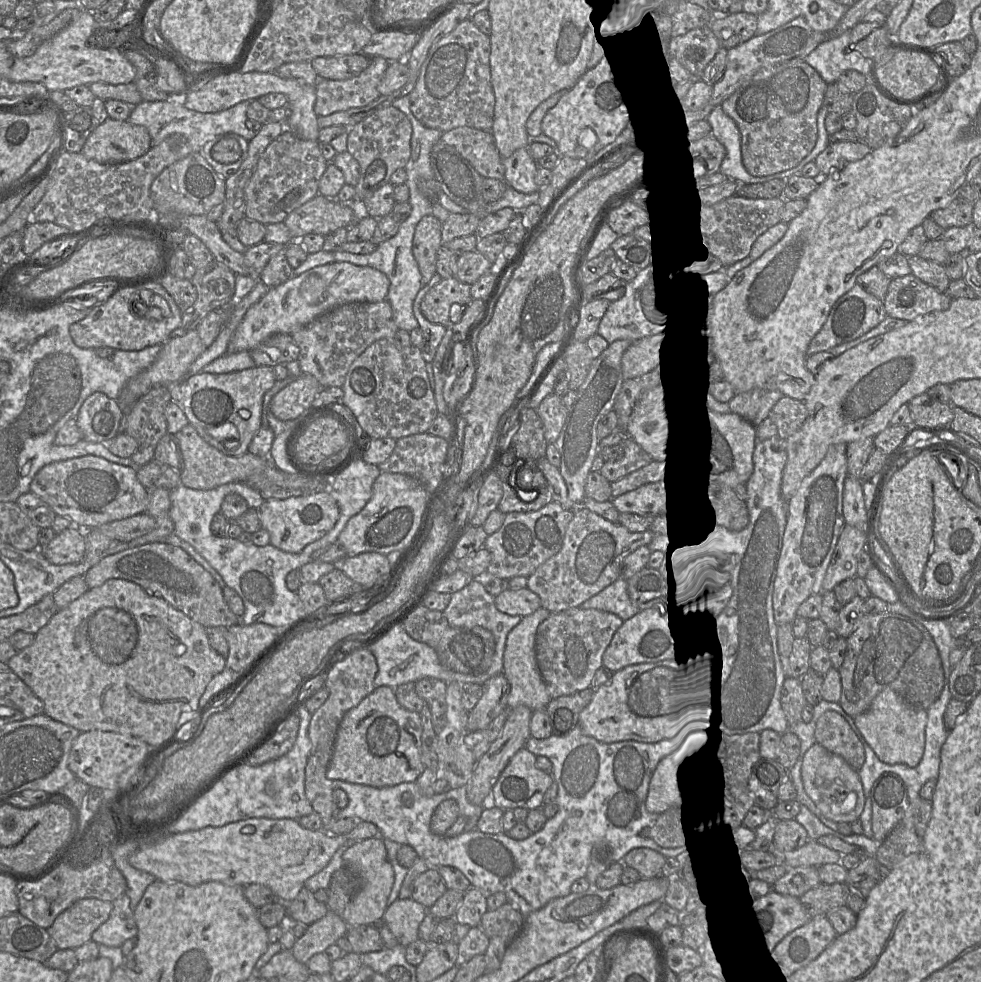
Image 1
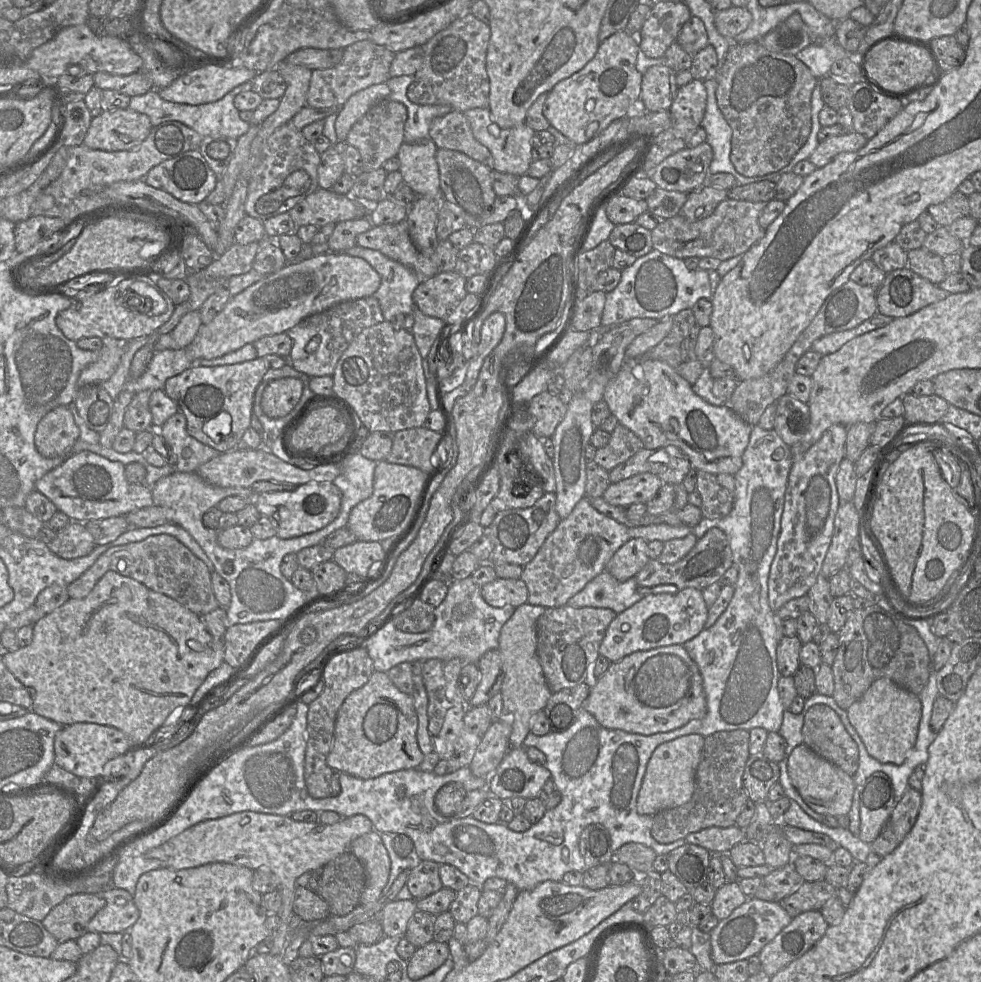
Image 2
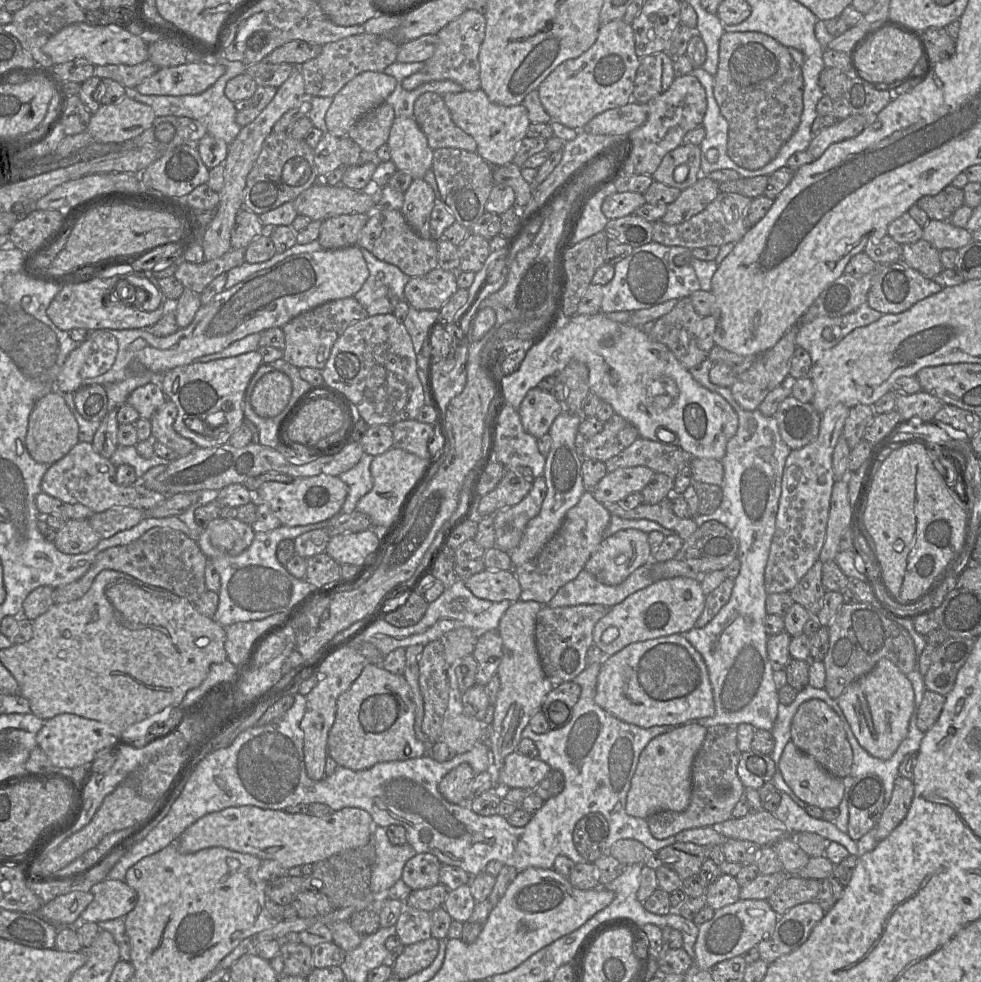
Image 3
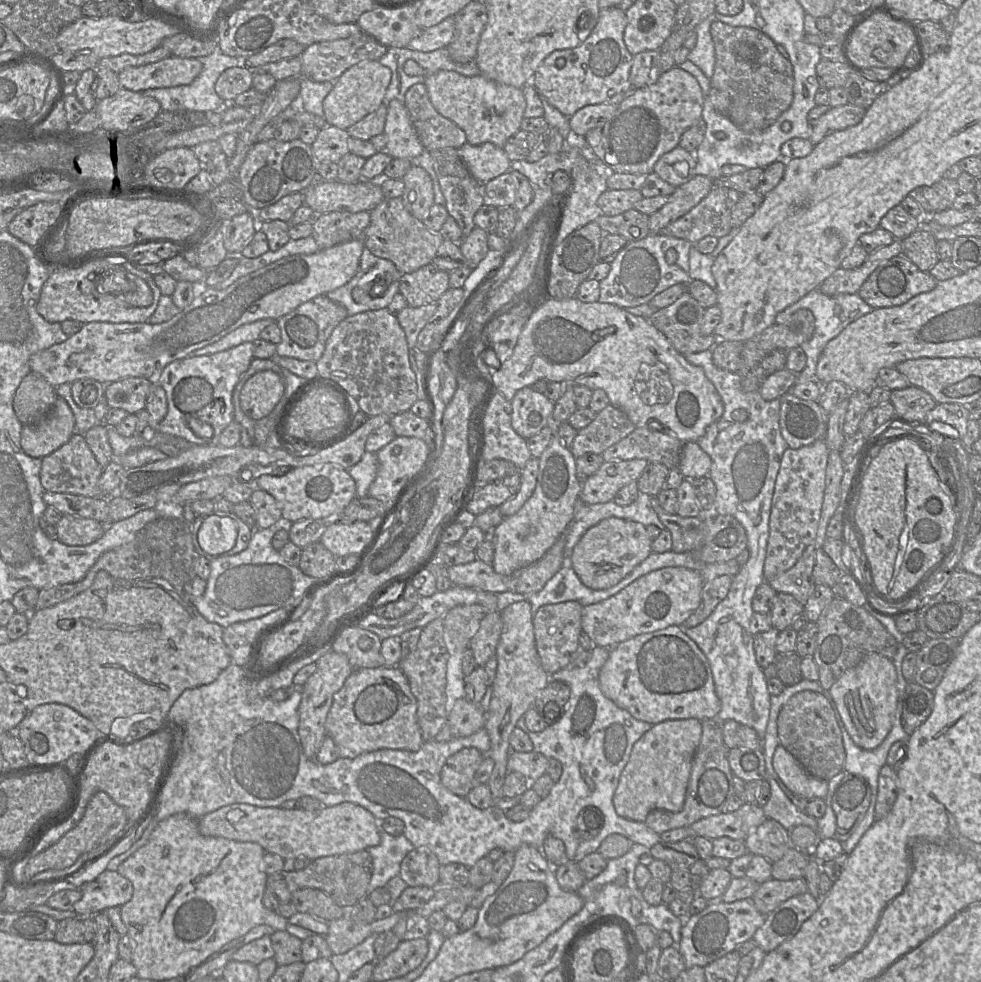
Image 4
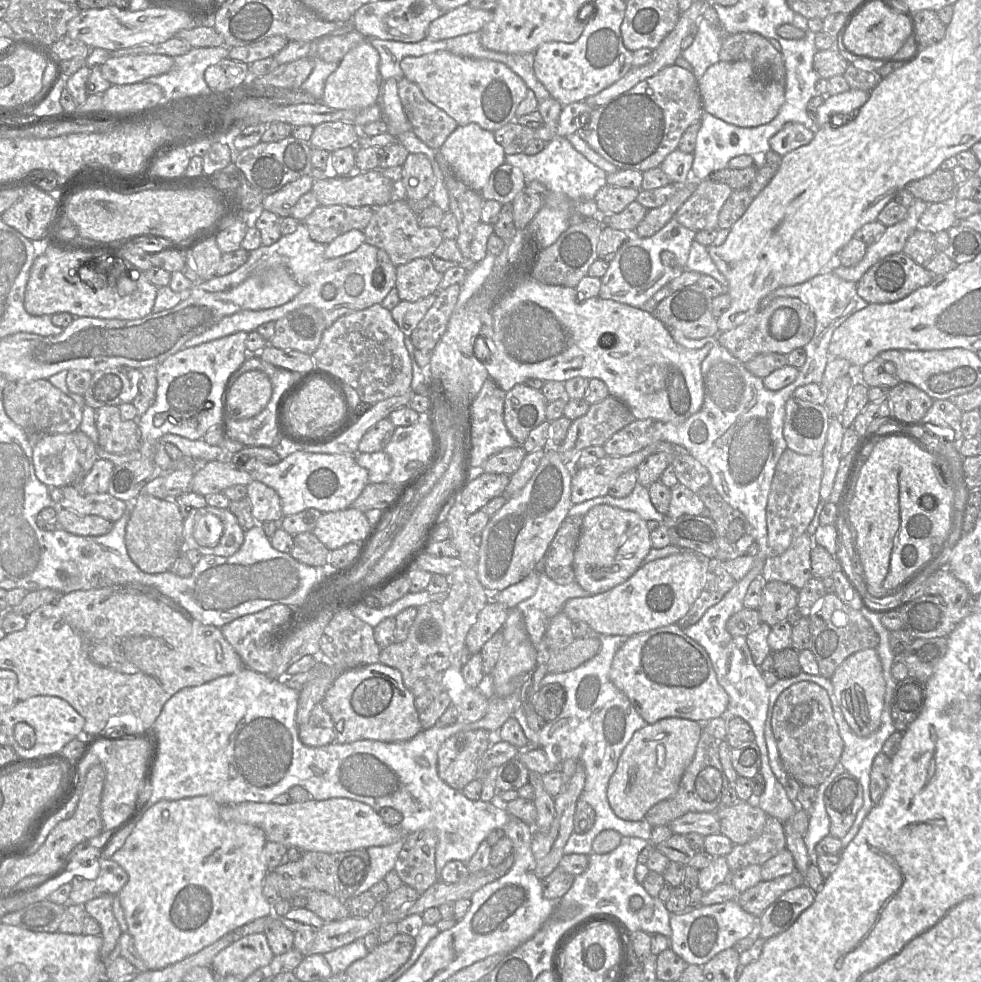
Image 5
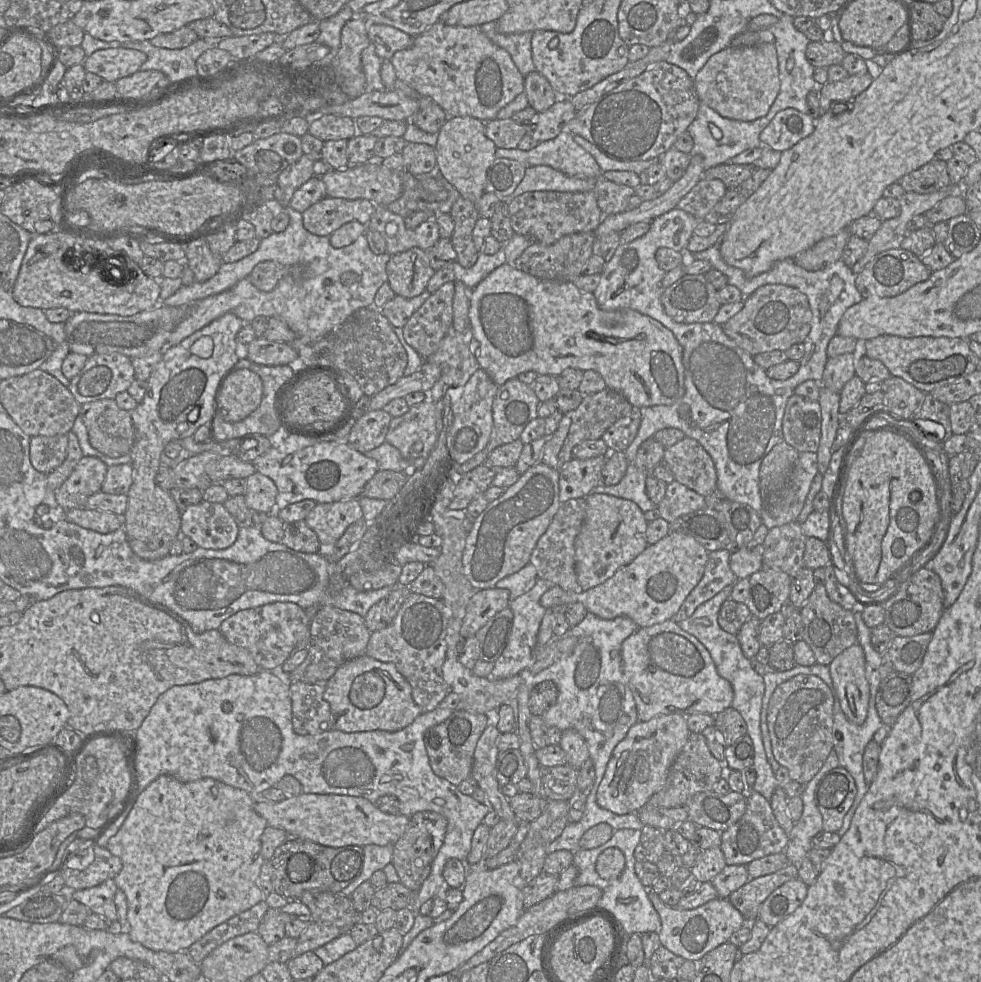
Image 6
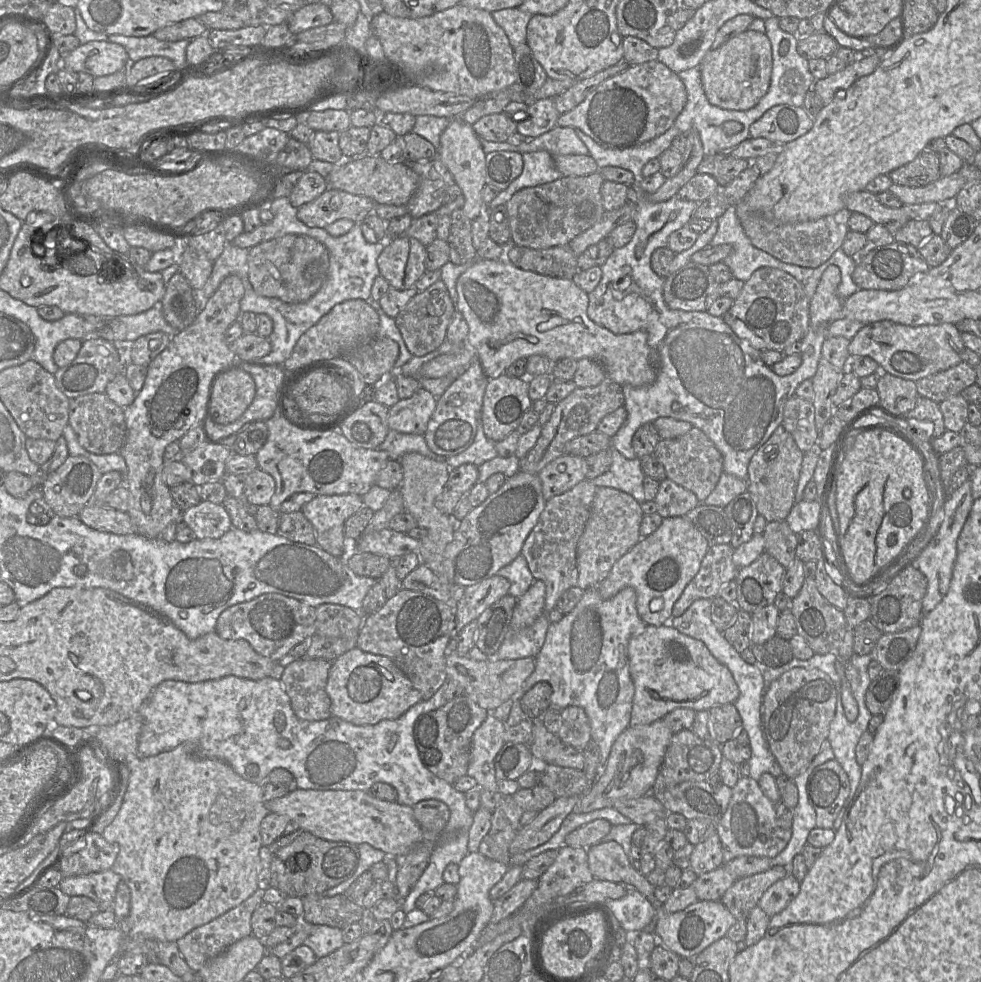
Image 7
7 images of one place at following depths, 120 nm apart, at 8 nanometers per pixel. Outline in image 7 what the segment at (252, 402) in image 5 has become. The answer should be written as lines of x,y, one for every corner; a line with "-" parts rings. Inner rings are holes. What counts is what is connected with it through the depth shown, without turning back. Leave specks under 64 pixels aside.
238,366
227,368
212,384
208,416
221,425
236,421
253,401
255,391
255,382
248,372

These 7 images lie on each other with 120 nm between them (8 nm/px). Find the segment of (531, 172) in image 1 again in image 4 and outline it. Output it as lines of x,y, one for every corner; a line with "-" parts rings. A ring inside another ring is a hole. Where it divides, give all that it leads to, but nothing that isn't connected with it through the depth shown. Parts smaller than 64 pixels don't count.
440,70
427,76
424,84
434,108
460,127
471,145
489,142
503,148
506,141
521,129
526,108
521,88
489,80
481,74
464,76
447,70

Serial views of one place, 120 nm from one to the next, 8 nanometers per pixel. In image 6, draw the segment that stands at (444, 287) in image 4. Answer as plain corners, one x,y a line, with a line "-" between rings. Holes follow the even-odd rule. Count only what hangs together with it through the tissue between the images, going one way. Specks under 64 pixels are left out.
417,247
391,255
386,272
394,293
405,298
416,297
425,291
435,273
426,251

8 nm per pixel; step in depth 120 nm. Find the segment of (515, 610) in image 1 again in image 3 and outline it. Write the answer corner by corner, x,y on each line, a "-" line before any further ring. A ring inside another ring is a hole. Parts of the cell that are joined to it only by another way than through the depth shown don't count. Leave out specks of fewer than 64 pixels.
489,570
462,579
466,587
478,598
500,602
520,600
521,586
513,570

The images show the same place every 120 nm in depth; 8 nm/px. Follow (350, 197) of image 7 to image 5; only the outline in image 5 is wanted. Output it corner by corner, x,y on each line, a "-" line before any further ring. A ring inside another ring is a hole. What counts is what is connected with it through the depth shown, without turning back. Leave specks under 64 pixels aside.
319,205
303,221
312,240
329,244
336,237
353,229
364,231
374,208
370,206
350,207
345,205

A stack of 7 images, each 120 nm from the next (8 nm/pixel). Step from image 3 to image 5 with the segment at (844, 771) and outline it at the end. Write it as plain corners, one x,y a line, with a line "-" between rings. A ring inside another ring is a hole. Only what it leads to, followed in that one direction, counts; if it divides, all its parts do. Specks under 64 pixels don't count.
811,681
787,687
777,698
771,724
781,764
789,776
802,786
816,787
832,773
840,760
843,740
825,689

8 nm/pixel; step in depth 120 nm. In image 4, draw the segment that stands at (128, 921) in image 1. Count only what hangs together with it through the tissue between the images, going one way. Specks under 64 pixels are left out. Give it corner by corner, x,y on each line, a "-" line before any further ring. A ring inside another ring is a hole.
117,870
103,871
93,881
81,885
82,897
72,910
79,917
93,917
107,908
127,903
133,895
133,885

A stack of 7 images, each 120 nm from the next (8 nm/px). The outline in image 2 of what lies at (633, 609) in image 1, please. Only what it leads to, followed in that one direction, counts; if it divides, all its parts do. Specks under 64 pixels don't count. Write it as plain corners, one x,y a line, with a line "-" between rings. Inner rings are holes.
603,571
568,601
571,607
608,608
617,614
630,608
641,600
636,577
621,582
608,571

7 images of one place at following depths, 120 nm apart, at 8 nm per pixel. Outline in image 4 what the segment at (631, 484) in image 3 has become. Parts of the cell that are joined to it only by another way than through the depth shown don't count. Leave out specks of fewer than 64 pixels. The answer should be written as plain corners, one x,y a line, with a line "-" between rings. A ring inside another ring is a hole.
645,459
603,462
596,473
582,482
580,500
585,504
613,501
622,487
638,481
647,464

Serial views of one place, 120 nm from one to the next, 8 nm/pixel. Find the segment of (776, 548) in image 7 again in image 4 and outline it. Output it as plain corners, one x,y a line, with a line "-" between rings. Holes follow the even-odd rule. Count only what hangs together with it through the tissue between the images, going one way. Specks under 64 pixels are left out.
815,543
809,545
796,564
769,580
769,585
778,593
787,593
794,596
804,605
816,586
813,578
816,549

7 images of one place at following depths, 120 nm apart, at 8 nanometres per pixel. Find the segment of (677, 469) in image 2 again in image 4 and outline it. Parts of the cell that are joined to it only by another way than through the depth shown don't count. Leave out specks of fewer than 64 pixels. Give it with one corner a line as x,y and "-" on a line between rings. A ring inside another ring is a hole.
635,428
628,436
607,448
601,455
604,462
645,459
672,469
678,467
684,443
676,436
649,428

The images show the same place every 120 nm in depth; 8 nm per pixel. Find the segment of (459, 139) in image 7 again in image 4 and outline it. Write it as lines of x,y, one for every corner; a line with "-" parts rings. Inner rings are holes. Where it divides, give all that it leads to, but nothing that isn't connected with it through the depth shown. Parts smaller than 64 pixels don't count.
466,142
457,151
471,175
483,184
511,169
511,160
503,148
492,143
471,145

